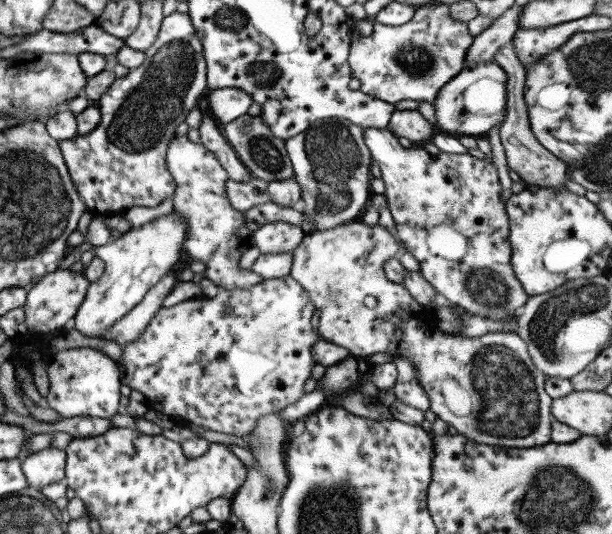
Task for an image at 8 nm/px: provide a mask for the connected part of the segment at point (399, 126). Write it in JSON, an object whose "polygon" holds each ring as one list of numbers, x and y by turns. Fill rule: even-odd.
{"polygon":[[395,110,387,129,391,130,397,137,408,138,414,145,431,140,437,131,434,124,426,120,418,110]]}

